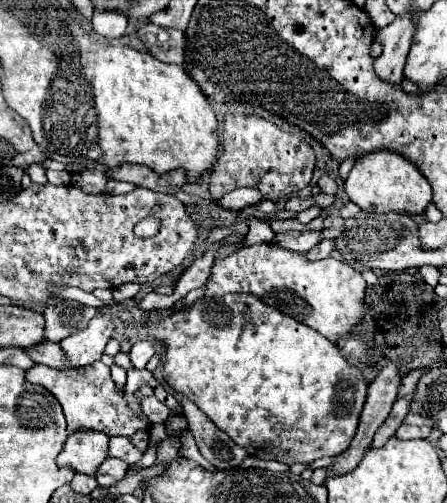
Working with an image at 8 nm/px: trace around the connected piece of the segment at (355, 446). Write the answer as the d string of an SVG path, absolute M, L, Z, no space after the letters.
M391 359L381 371L379 375L375 377L375 381L369 385L369 395L367 395L367 401L365 401L365 407L363 407L363 413L361 413L361 421L359 421L359 429L349 445L347 451L343 451L339 457L335 457L335 463L331 465L333 469L333 475L343 475L343 473L349 473L365 455L365 451L369 449L371 445L371 439L375 435L375 431L379 429L379 425L389 417L391 413L391 407L393 403L397 401L397 393L399 393L399 387L401 387L401 375L399 375L399 367L397 363Z

